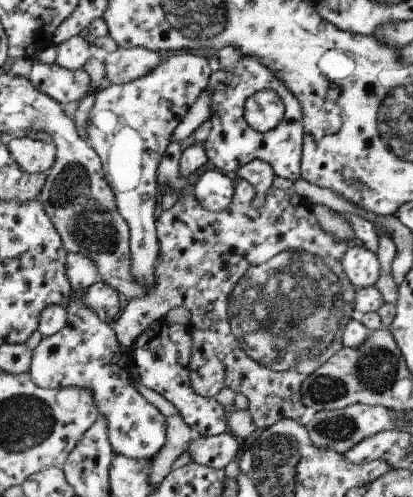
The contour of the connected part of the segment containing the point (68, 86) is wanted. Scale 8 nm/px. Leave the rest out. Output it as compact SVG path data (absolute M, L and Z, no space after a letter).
M39 58L31 59L27 78L40 92L49 94L61 105L69 104L74 100L81 101L88 96L91 88L91 78L85 68L71 72L57 64L45 64Z

